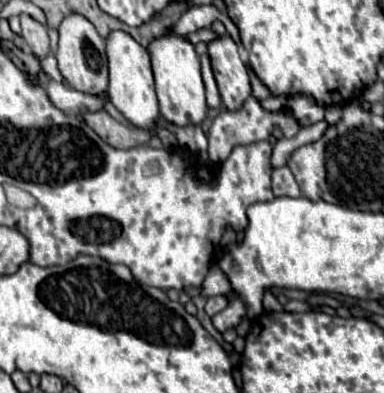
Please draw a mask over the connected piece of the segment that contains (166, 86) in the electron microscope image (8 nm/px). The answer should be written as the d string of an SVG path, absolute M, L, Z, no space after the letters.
M165 32L163 36L149 42L147 52L151 56L161 116L177 126L201 124L207 114L207 104L205 104L205 86L201 80L199 56L195 52L195 46L185 36L175 36Z

